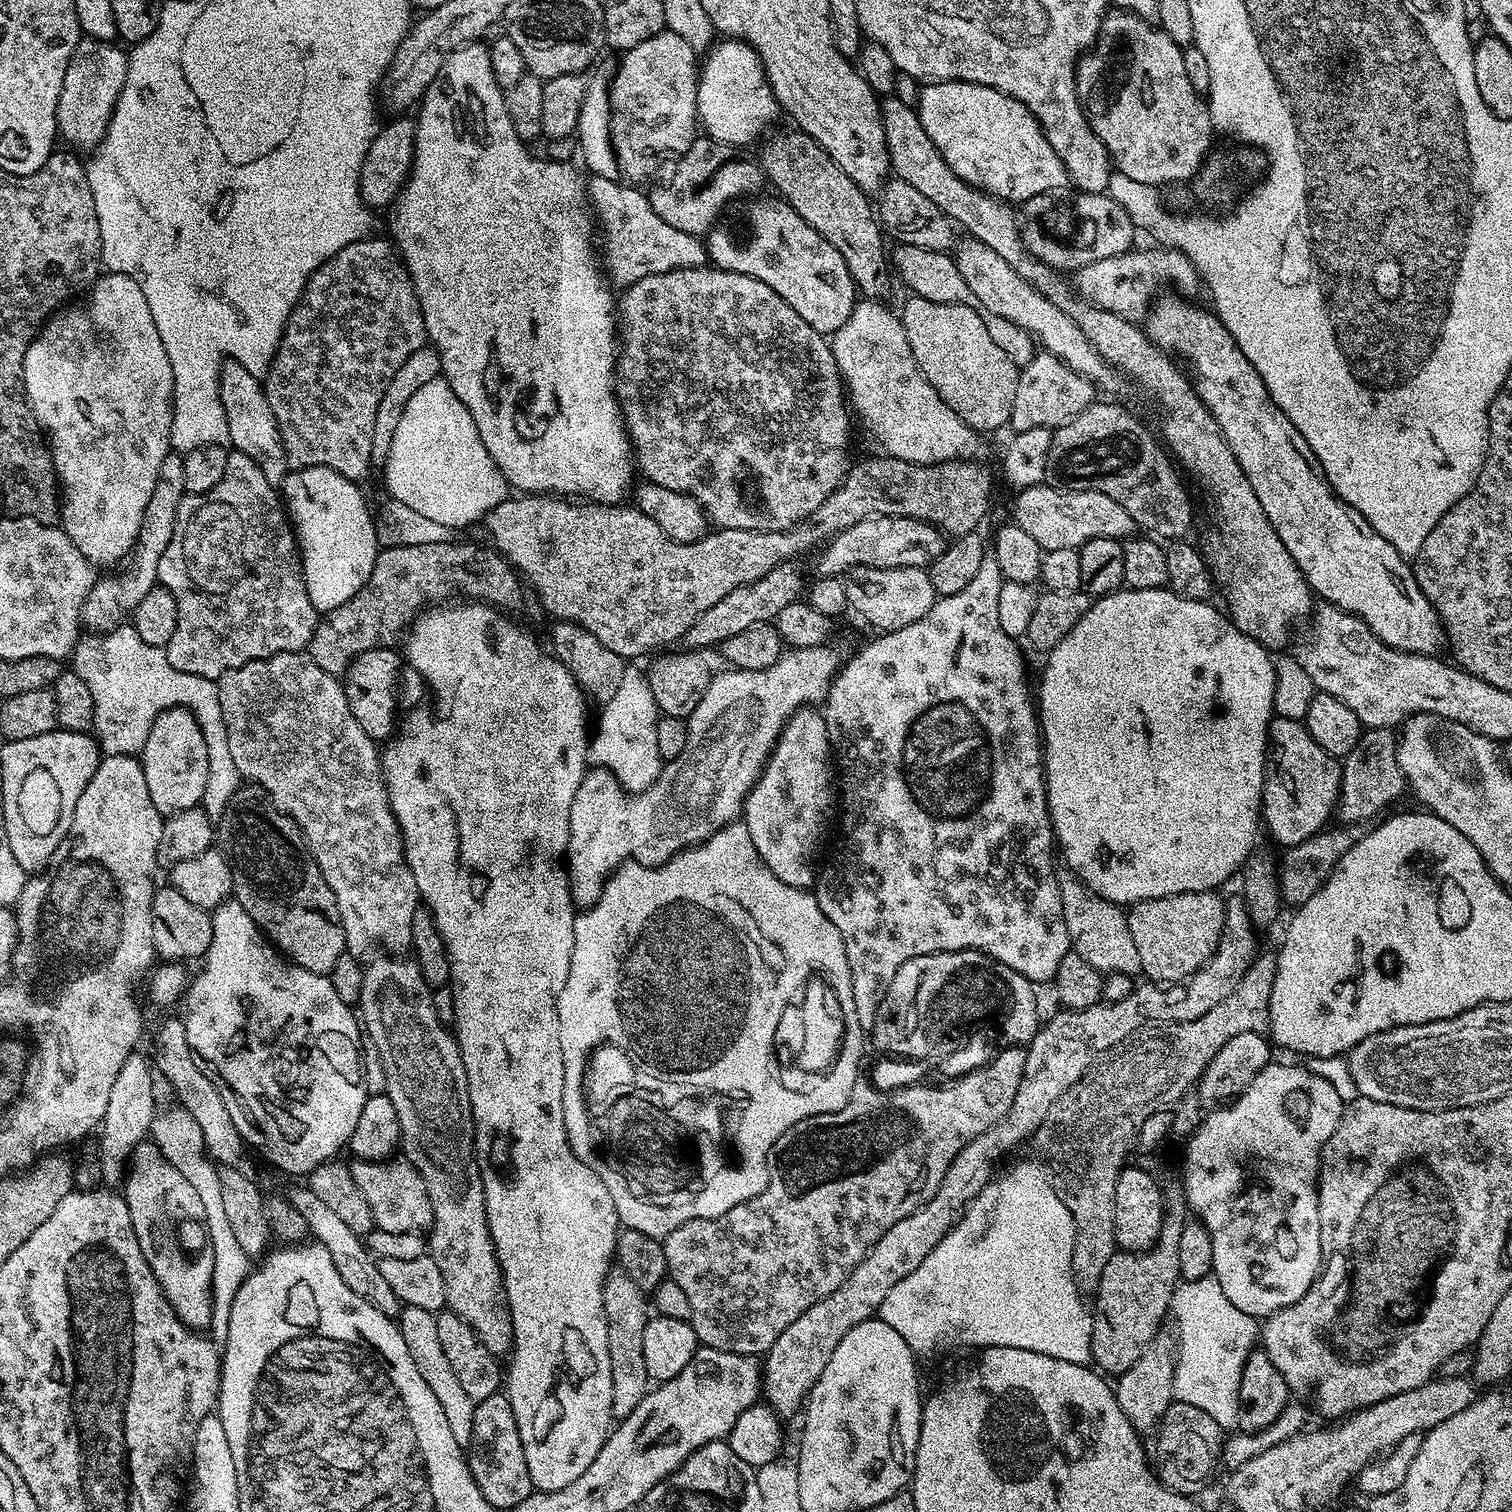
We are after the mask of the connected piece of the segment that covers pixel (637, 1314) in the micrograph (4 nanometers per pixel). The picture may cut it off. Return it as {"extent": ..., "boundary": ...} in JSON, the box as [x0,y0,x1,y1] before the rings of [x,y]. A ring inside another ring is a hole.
{"extent":[604,1271,650,1421],"boundary":[[[609,1271],[604,1277],[604,1313],[608,1323],[608,1345],[610,1346],[610,1406],[617,1421],[625,1420],[644,1400],[650,1391],[650,1381],[646,1370],[646,1361],[642,1359],[642,1334],[650,1319],[650,1304],[646,1294],[625,1272]]]}

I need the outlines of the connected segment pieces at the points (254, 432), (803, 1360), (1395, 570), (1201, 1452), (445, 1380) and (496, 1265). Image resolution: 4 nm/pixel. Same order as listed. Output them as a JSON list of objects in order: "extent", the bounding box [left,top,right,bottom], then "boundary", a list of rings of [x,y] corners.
[{"extent":[219,358,290,486],"boundary":[[[228,358],[220,365],[219,382],[220,401],[224,407],[228,427],[228,444],[235,451],[254,458],[262,474],[266,474],[266,478],[273,486],[283,485],[284,478],[290,471],[290,465],[284,455],[284,444],[280,441],[274,410],[270,410],[270,402],[266,402],[261,377],[253,375],[237,360]]]},{"extent":[762,899,1258,1418],"boundary":[[[1229,899],[1224,905],[1224,933],[1220,935],[1218,946],[1204,967],[1199,968],[1193,976],[1189,976],[1183,982],[1169,983],[1167,986],[1160,982],[1137,983],[1136,989],[1126,998],[1122,998],[1122,1002],[1114,1002],[1113,1004],[1101,1002],[1089,1008],[1061,1010],[1056,1017],[1041,1027],[1031,1044],[1027,1045],[1026,1066],[1022,1070],[1022,1082],[1018,1082],[1018,1094],[1014,1094],[1014,1102],[1010,1102],[1010,1110],[1006,1110],[1006,1114],[1002,1118],[998,1118],[998,1122],[994,1122],[994,1126],[990,1126],[982,1134],[978,1134],[978,1138],[971,1140],[965,1148],[958,1150],[954,1162],[950,1162],[946,1174],[942,1174],[942,1182],[938,1186],[934,1198],[930,1198],[922,1207],[914,1210],[914,1214],[902,1218],[902,1222],[894,1222],[894,1226],[890,1226],[890,1230],[886,1230],[886,1234],[882,1234],[882,1238],[878,1238],[878,1242],[866,1254],[866,1258],[862,1258],[862,1262],[858,1262],[858,1266],[854,1266],[854,1270],[848,1275],[846,1282],[842,1282],[842,1286],[838,1286],[838,1290],[834,1290],[834,1294],[814,1302],[814,1306],[810,1306],[810,1310],[806,1310],[806,1314],[802,1314],[797,1320],[790,1322],[790,1326],[786,1326],[786,1330],[782,1330],[778,1342],[774,1342],[772,1349],[763,1357],[762,1396],[767,1404],[776,1411],[777,1416],[781,1418],[792,1416],[796,1412],[796,1407],[799,1404],[801,1407],[807,1401],[808,1393],[818,1382],[822,1370],[826,1370],[826,1362],[830,1362],[830,1354],[834,1354],[834,1350],[838,1350],[838,1342],[842,1342],[842,1338],[846,1338],[846,1334],[850,1334],[850,1330],[854,1330],[854,1326],[873,1319],[880,1311],[882,1298],[886,1298],[886,1294],[890,1294],[890,1290],[894,1290],[894,1286],[898,1286],[898,1282],[902,1282],[902,1278],[906,1278],[906,1274],[910,1274],[910,1270],[917,1268],[926,1258],[926,1254],[930,1254],[930,1250],[934,1250],[934,1246],[938,1246],[938,1242],[942,1242],[944,1235],[964,1215],[973,1198],[993,1179],[992,1167],[995,1166],[996,1159],[1018,1147],[1023,1140],[1031,1141],[1042,1126],[1050,1106],[1054,1106],[1054,1102],[1058,1102],[1059,1096],[1066,1094],[1066,1090],[1070,1090],[1070,1086],[1074,1086],[1074,1082],[1078,1082],[1078,1078],[1082,1078],[1082,1074],[1086,1074],[1086,1070],[1094,1061],[1099,1060],[1105,1052],[1109,1052],[1114,1046],[1118,1046],[1118,1042],[1122,1042],[1130,1034],[1134,1034],[1138,1029],[1146,1028],[1150,1024],[1190,1022],[1194,1018],[1200,1018],[1202,1014],[1206,1014],[1214,1006],[1218,1006],[1218,1002],[1222,1002],[1222,998],[1227,998],[1234,991],[1234,986],[1238,986],[1238,982],[1242,982],[1246,970],[1250,970],[1250,966],[1256,961],[1258,955],[1256,935],[1258,935],[1257,929],[1254,927],[1251,918],[1248,917],[1248,907],[1244,904],[1243,899]]]},{"extent":[1146,294,1446,656],"boundary":[[[1176,294],[1171,295],[1172,296],[1161,295],[1159,299],[1153,303],[1146,317],[1147,334],[1163,352],[1175,358],[1186,369],[1188,378],[1191,380],[1194,390],[1198,394],[1198,398],[1202,398],[1202,402],[1208,407],[1210,414],[1214,414],[1218,426],[1224,431],[1224,437],[1230,446],[1230,450],[1234,450],[1234,454],[1238,458],[1238,466],[1242,466],[1242,470],[1246,474],[1246,478],[1250,482],[1254,494],[1258,494],[1258,502],[1262,502],[1262,510],[1266,510],[1266,518],[1274,526],[1278,538],[1282,538],[1282,546],[1286,546],[1286,550],[1290,550],[1290,558],[1294,558],[1298,570],[1302,570],[1302,574],[1306,578],[1308,585],[1312,588],[1313,593],[1315,593],[1321,601],[1333,604],[1335,608],[1341,608],[1350,614],[1361,616],[1370,626],[1372,633],[1375,634],[1382,643],[1386,646],[1390,646],[1394,650],[1398,650],[1399,652],[1413,652],[1419,656],[1436,656],[1440,654],[1440,651],[1445,651],[1446,637],[1444,634],[1444,626],[1440,622],[1440,615],[1434,610],[1434,606],[1426,598],[1426,594],[1422,594],[1422,590],[1416,581],[1413,565],[1409,563],[1405,557],[1400,555],[1398,549],[1394,546],[1390,546],[1390,542],[1386,542],[1386,538],[1382,538],[1382,534],[1378,534],[1378,530],[1374,530],[1370,526],[1370,522],[1366,522],[1366,518],[1362,513],[1358,510],[1354,510],[1354,506],[1350,506],[1345,500],[1339,499],[1336,493],[1333,492],[1330,482],[1326,478],[1326,474],[1322,470],[1322,466],[1314,454],[1314,450],[1310,450],[1310,442],[1306,442],[1306,438],[1302,438],[1298,426],[1294,426],[1294,422],[1290,422],[1290,418],[1286,418],[1284,411],[1276,405],[1274,398],[1268,393],[1266,382],[1262,382],[1258,370],[1248,361],[1246,354],[1242,354],[1242,350],[1238,348],[1238,342],[1234,342],[1230,330],[1226,330],[1226,326],[1220,321],[1215,311],[1208,309],[1207,312],[1206,309],[1199,308],[1198,305],[1192,304],[1196,302],[1189,302],[1187,299],[1181,298]]]},{"extent":[1154,1402,1225,1497],"boundary":[[[1174,1402],[1160,1420],[1155,1436],[1154,1471],[1158,1479],[1183,1496],[1195,1497],[1200,1494],[1196,1492],[1203,1490],[1204,1483],[1216,1472],[1216,1463],[1221,1463],[1225,1429],[1220,1428],[1218,1422],[1197,1406]]]},{"extent":[398,1306,476,1446],"boundary":[[[404,1306],[398,1317],[398,1334],[404,1343],[404,1351],[410,1354],[412,1367],[418,1370],[421,1384],[428,1387],[428,1392],[434,1394],[436,1406],[442,1410],[444,1424],[450,1426],[452,1440],[461,1446],[467,1446],[472,1441],[474,1430],[474,1410],[476,1401],[471,1400],[458,1382],[446,1353],[442,1350],[442,1342],[438,1339],[437,1313],[422,1310],[422,1306]]]},{"extent":[358,954,512,1358],"boundary":[[[380,954],[364,964],[362,994],[358,1005],[363,1031],[376,1036],[374,1046],[380,1044],[378,1054],[384,1052],[382,1070],[386,1070],[384,1092],[390,1102],[396,1100],[400,1127],[400,1148],[403,1159],[414,1166],[426,1186],[432,1207],[432,1227],[426,1236],[427,1251],[442,1270],[446,1282],[447,1307],[462,1318],[478,1334],[478,1338],[493,1356],[500,1358],[512,1351],[512,1315],[504,1289],[504,1275],[490,1238],[486,1222],[486,1202],[480,1181],[480,1170],[474,1159],[474,1129],[472,1107],[468,1097],[468,1079],[462,1066],[460,1048],[455,1035],[446,1029],[445,1021],[436,1016],[433,989],[422,978],[422,970],[415,959],[399,960],[396,954]]]}]

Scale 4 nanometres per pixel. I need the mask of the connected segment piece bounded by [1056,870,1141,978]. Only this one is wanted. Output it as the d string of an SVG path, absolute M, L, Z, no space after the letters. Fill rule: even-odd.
M1070 870L1057 871L1056 881L1060 887L1062 914L1071 947L1102 974L1117 972L1133 978L1139 977L1141 971L1138 949L1134 947L1134 938L1130 938L1125 909L1090 892Z

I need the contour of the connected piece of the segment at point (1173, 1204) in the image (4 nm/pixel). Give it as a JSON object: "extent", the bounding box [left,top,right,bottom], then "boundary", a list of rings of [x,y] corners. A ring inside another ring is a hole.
{"extent":[1092,1191,1190,1378],"boundary":[[[1165,1191],[1164,1221],[1155,1246],[1144,1252],[1117,1250],[1110,1262],[1106,1262],[1106,1270],[1102,1270],[1100,1285],[1094,1293],[1096,1308],[1092,1312],[1092,1360],[1101,1373],[1113,1372],[1113,1377],[1119,1378],[1126,1370],[1130,1370],[1130,1366],[1134,1366],[1134,1362],[1138,1362],[1138,1358],[1142,1358],[1146,1346],[1150,1346],[1153,1338],[1161,1332],[1163,1324],[1160,1323],[1164,1316],[1169,1315],[1171,1296],[1181,1282],[1178,1270],[1178,1237],[1182,1235],[1182,1226],[1186,1226],[1189,1219],[1190,1209],[1183,1191]]]}

